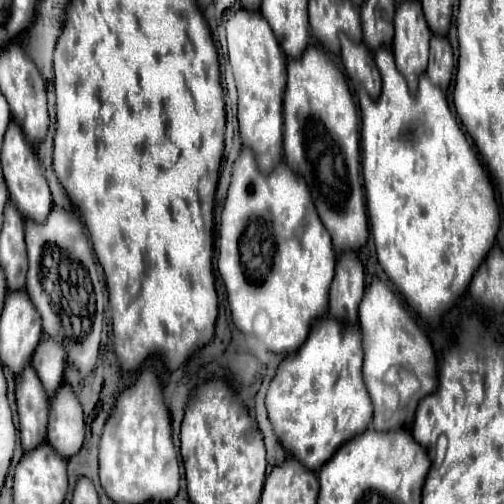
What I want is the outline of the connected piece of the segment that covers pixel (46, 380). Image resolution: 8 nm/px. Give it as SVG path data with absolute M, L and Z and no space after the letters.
M43 338L31 360L41 384L45 386L45 394L53 398L53 394L61 388L63 370L65 370L65 350L59 342L51 338Z

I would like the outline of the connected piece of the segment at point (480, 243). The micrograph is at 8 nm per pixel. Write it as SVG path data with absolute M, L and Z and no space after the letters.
M387 46L375 52L375 62L383 78L383 94L377 104L373 100L359 102L363 146L361 172L367 194L369 226L379 264L389 280L423 320L437 326L443 314L449 312L459 296L468 290L477 266L487 258L501 220L499 204L495 200L493 184L467 142L457 118L451 114L443 90L433 86L427 76L421 76L419 92L413 98Z

